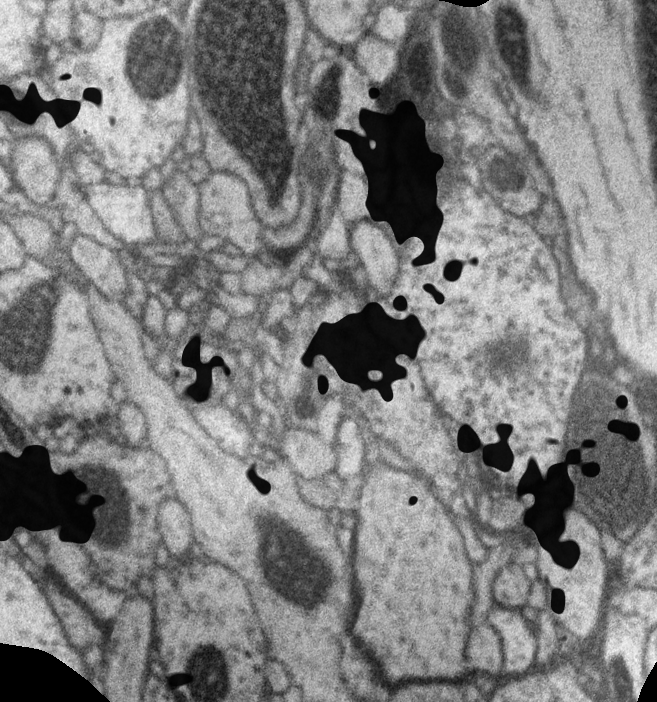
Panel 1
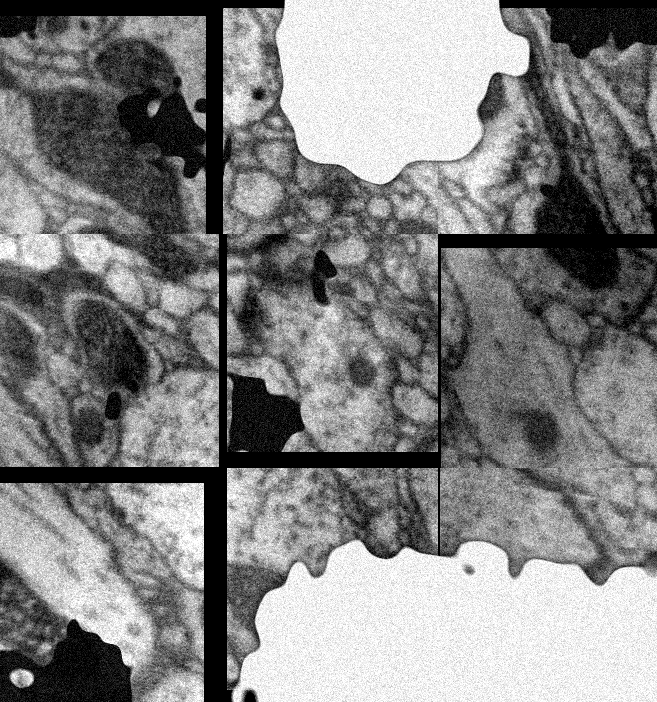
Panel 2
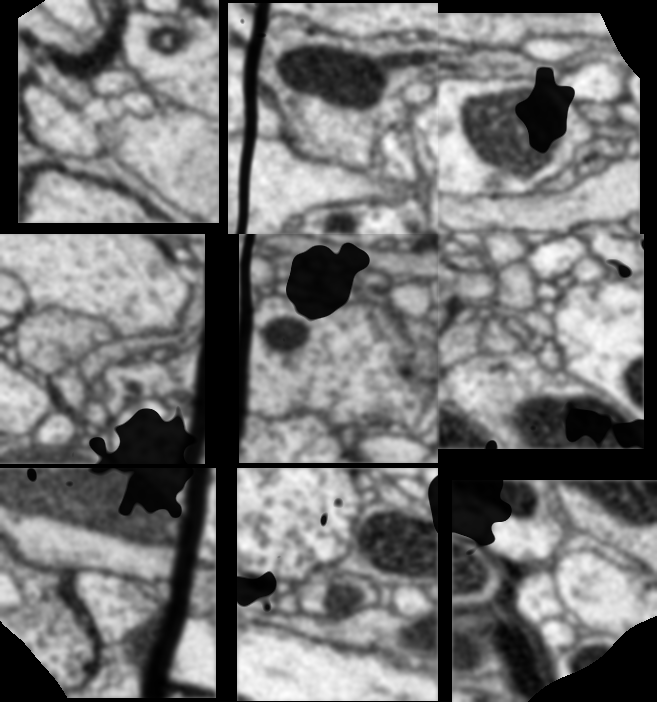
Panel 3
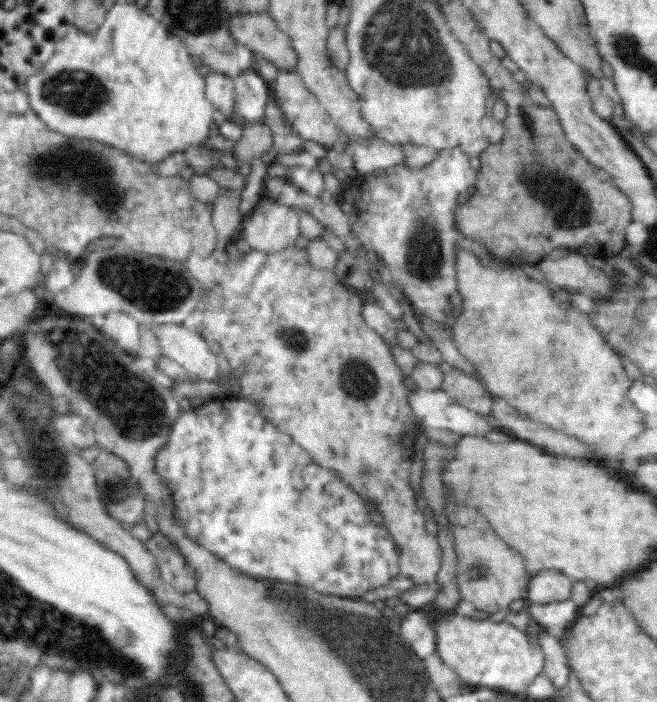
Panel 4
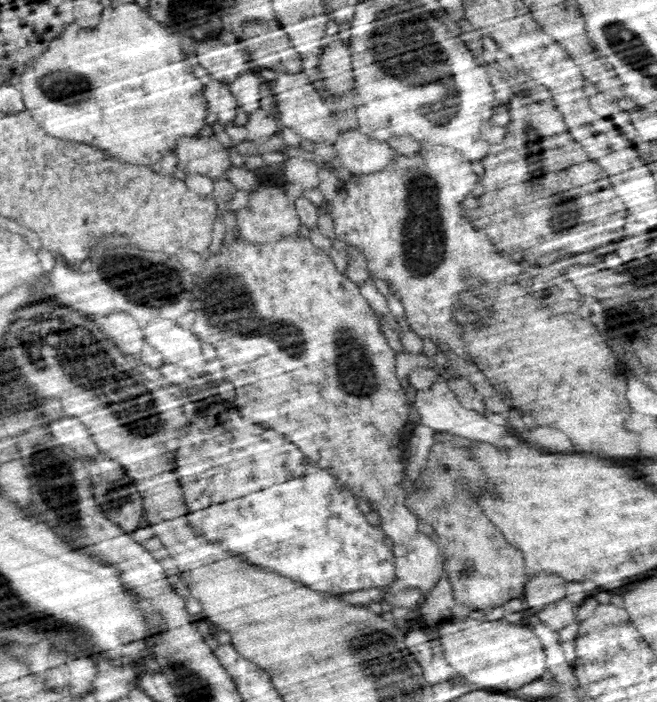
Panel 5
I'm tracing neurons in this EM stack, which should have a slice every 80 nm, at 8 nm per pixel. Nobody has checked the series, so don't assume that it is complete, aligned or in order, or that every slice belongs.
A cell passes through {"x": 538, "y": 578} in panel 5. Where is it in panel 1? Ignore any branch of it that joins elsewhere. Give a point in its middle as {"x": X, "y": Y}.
{"x": 483, "y": 650}

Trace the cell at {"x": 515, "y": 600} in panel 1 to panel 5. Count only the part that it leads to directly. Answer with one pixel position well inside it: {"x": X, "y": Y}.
{"x": 486, "y": 573}

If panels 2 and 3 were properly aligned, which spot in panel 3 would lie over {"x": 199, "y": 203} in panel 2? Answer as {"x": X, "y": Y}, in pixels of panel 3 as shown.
{"x": 500, "y": 377}

